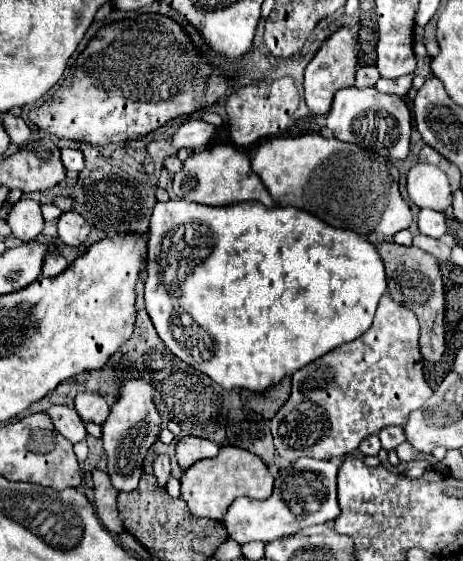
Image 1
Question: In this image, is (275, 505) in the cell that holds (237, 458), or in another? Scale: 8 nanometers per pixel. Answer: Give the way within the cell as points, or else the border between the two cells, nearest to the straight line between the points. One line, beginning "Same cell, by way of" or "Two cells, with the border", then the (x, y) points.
Two cells, with the border (222, 520), (225, 513), (229, 510), (231, 503), (239, 497), (247, 496), (254, 500), (268, 499), (274, 491), (275, 474)

